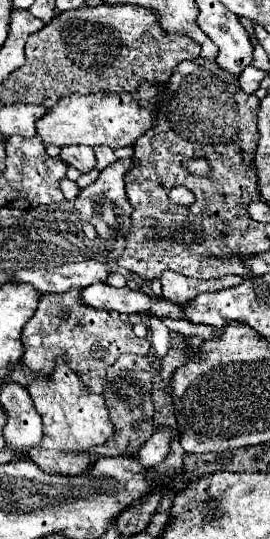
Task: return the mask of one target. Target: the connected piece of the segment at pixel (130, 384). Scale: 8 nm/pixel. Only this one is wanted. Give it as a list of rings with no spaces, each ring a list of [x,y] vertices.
[[[121,354],[115,364],[107,368],[107,376],[111,384],[105,384],[105,400],[111,402],[111,422],[115,426],[115,434],[101,446],[91,448],[89,452],[95,456],[119,456],[119,454],[135,454],[155,432],[153,426],[153,376],[161,372],[161,358],[155,354],[135,356]]]

